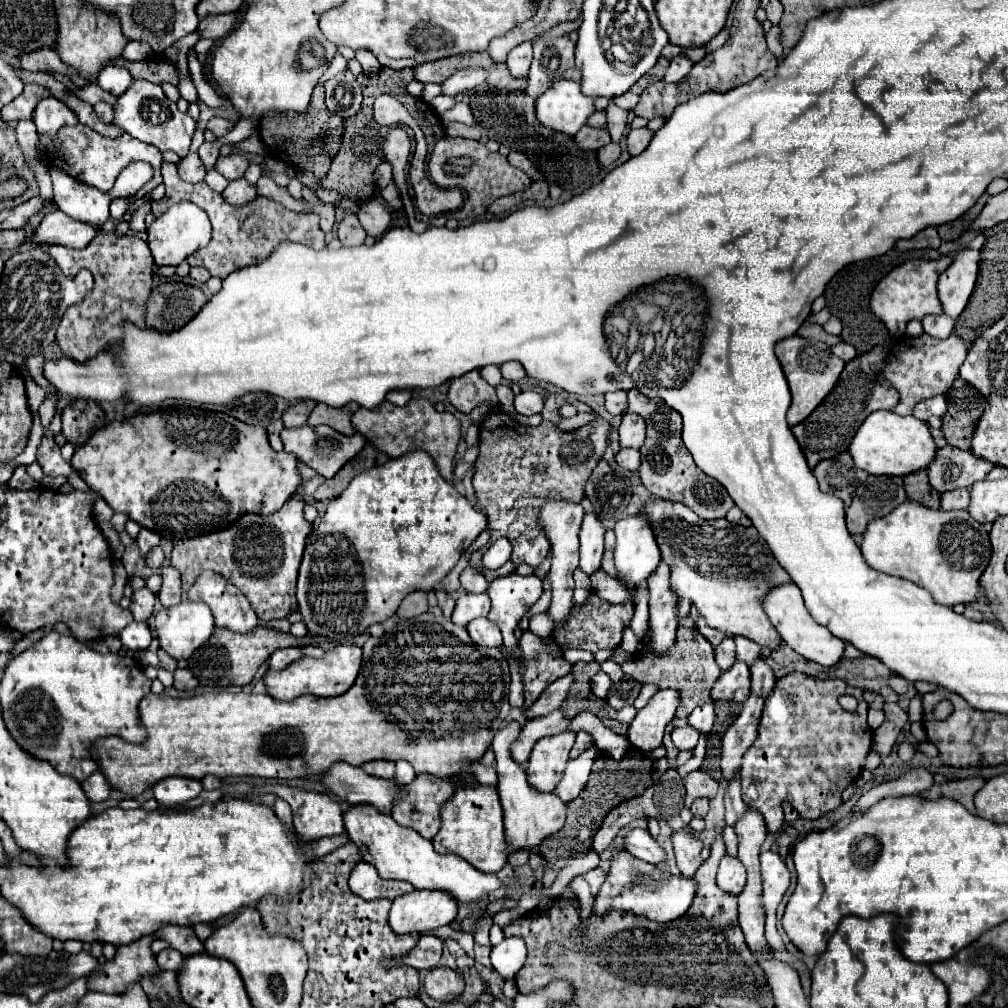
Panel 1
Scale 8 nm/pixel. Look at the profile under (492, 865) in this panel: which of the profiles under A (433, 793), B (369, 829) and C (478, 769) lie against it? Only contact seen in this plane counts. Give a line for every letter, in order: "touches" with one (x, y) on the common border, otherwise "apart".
A: touches (440, 813)
B: touches (461, 858)
C: touches (487, 785)

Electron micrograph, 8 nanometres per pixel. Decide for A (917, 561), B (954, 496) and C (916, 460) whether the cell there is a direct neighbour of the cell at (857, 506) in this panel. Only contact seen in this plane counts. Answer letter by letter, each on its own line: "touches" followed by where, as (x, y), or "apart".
A: touches (882, 516)
B: apart
C: touches (885, 474)

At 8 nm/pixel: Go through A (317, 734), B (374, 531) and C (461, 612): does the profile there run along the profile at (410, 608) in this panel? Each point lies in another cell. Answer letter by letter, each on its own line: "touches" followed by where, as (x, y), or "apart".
A: touches (414, 617)
B: touches (407, 595)
C: apart

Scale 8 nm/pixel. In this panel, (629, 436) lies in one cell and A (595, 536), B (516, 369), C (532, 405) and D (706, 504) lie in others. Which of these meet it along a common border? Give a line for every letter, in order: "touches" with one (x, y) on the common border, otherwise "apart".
A: apart
B: apart
C: apart
D: touches (644, 423)

